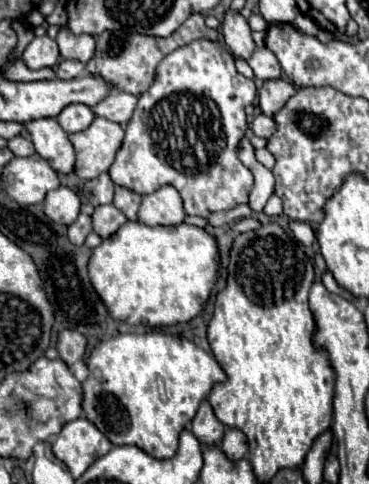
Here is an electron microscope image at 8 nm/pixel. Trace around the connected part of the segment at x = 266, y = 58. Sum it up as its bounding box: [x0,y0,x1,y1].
[248,47,282,81]

